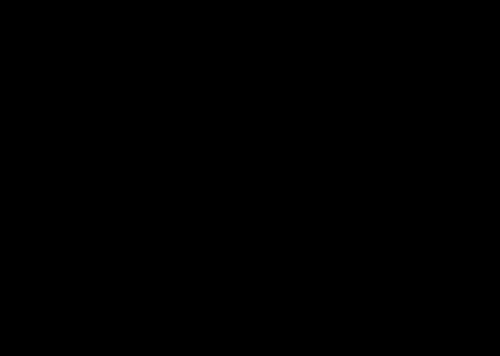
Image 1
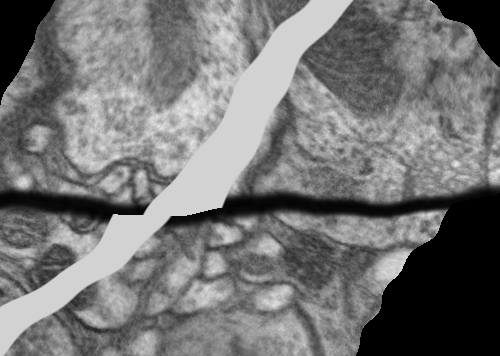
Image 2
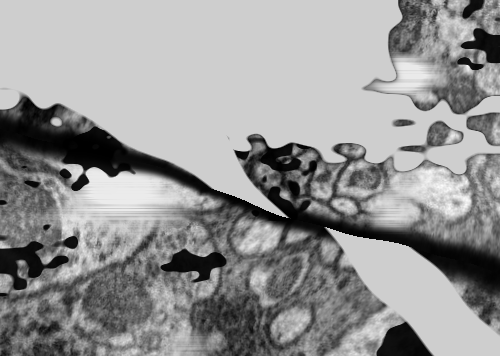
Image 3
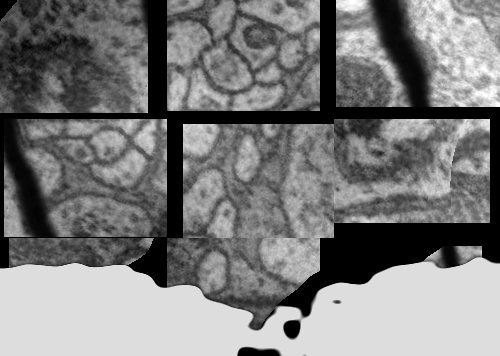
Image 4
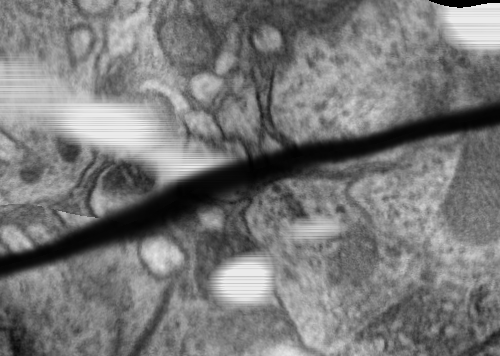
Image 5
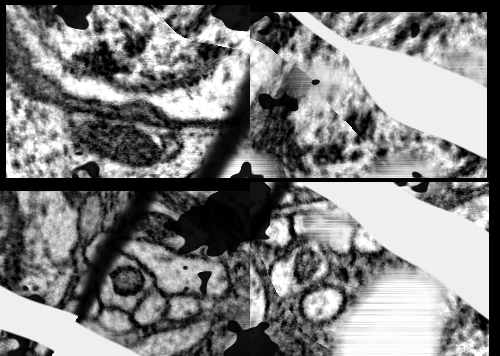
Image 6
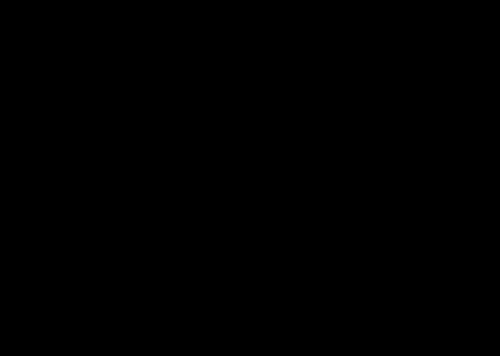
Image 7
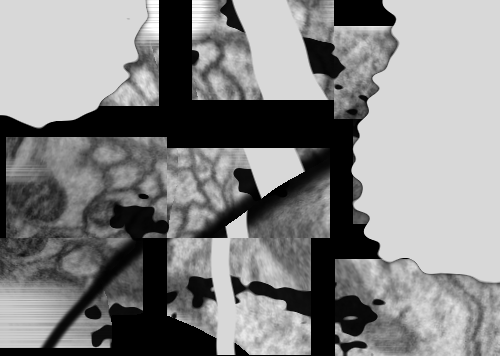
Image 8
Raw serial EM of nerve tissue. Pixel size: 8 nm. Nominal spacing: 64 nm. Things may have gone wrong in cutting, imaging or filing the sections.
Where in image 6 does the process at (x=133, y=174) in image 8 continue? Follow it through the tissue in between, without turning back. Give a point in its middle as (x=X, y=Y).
(x=153, y=309)

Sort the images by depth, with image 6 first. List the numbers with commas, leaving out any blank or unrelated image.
6, 3, 4, 5, 2, 8

